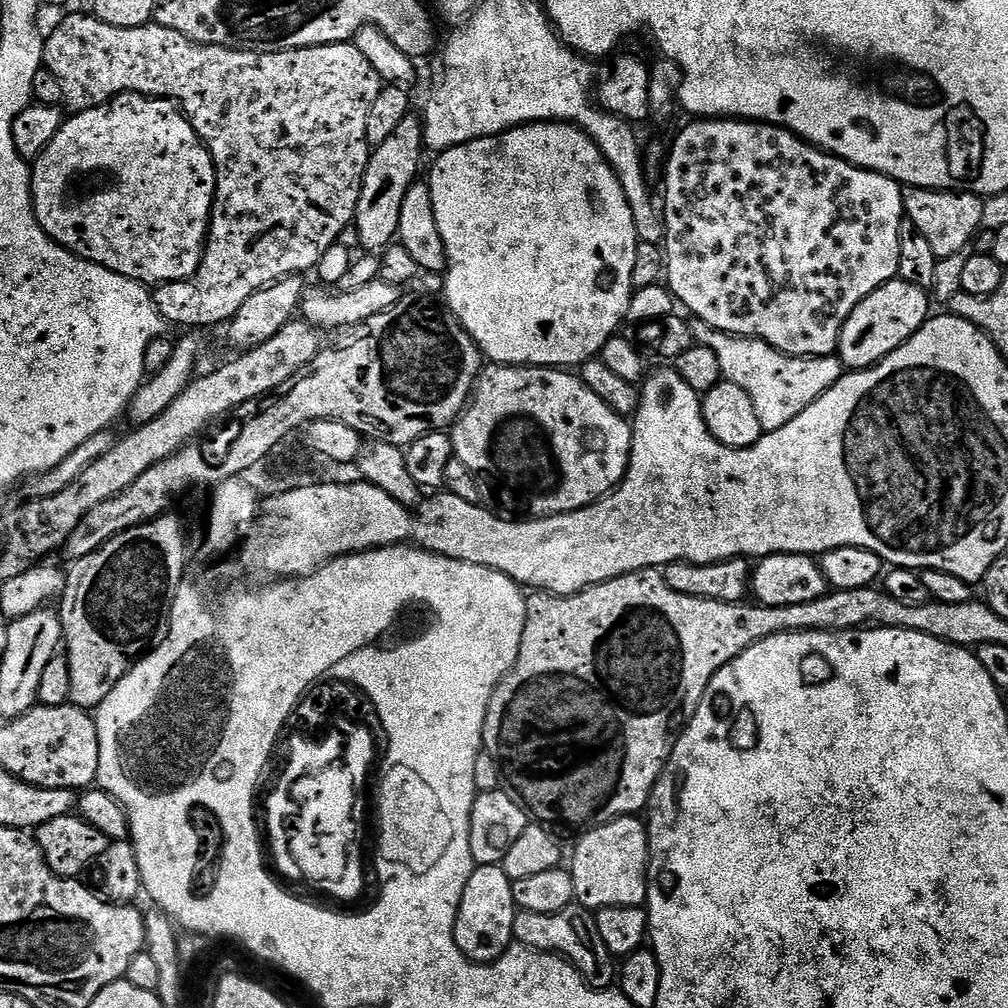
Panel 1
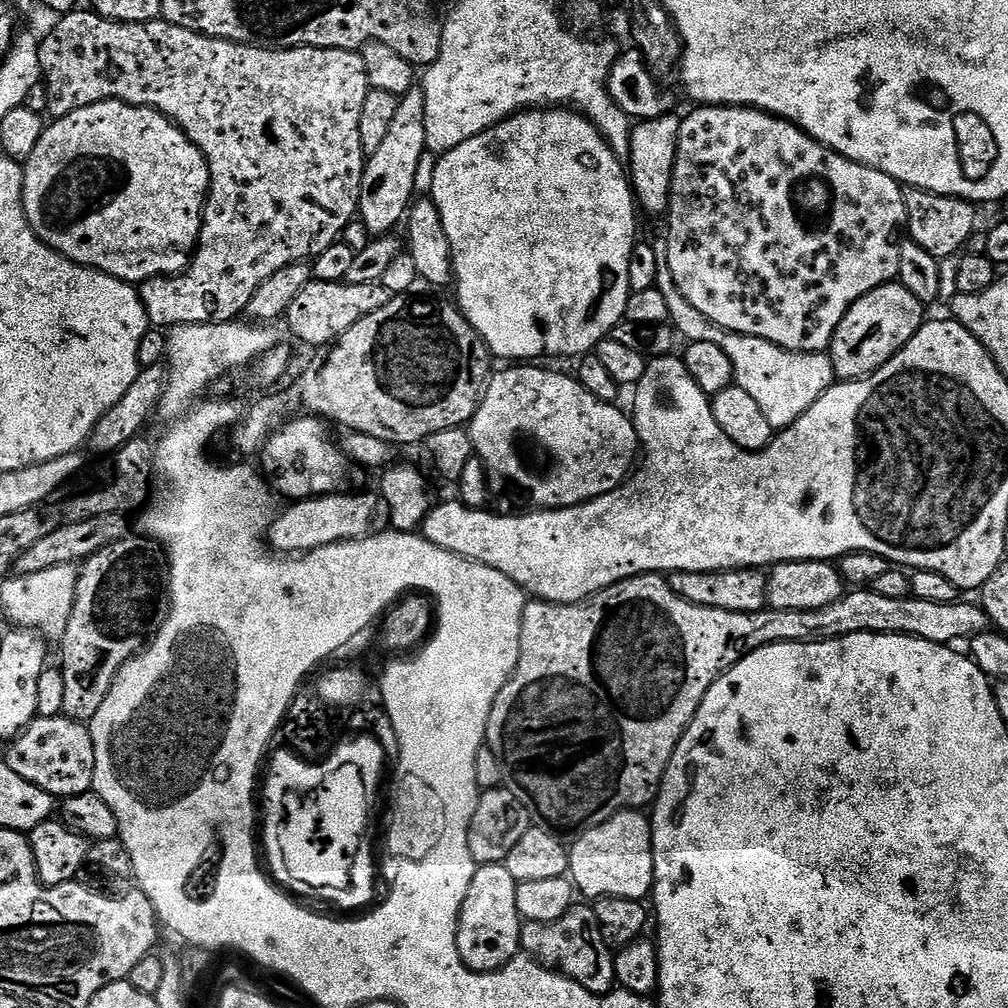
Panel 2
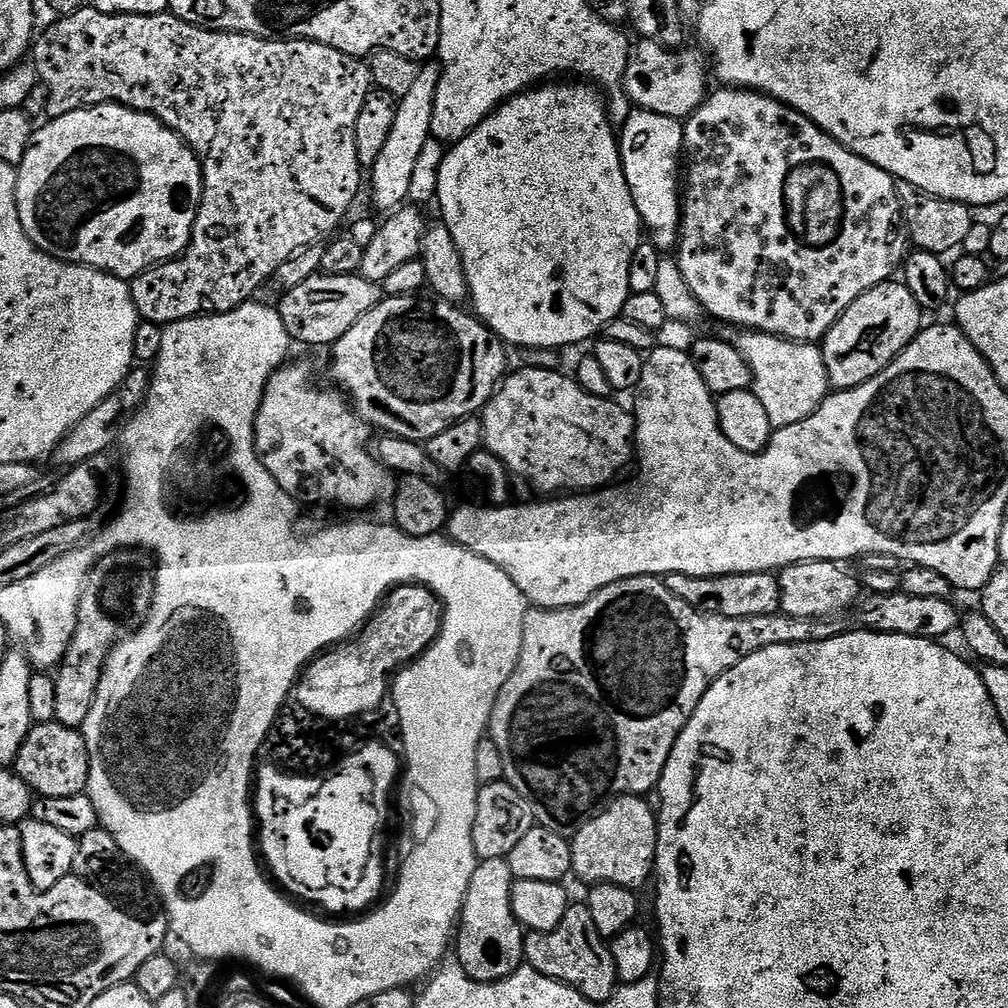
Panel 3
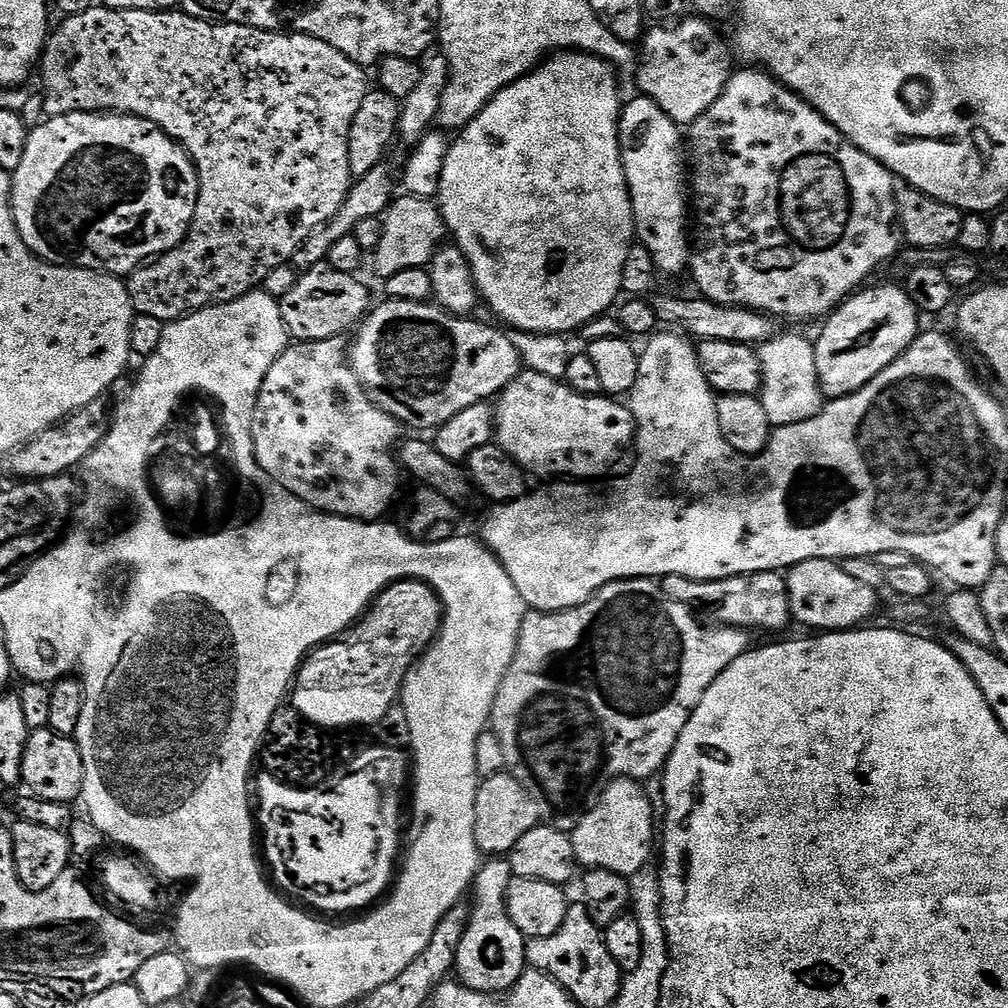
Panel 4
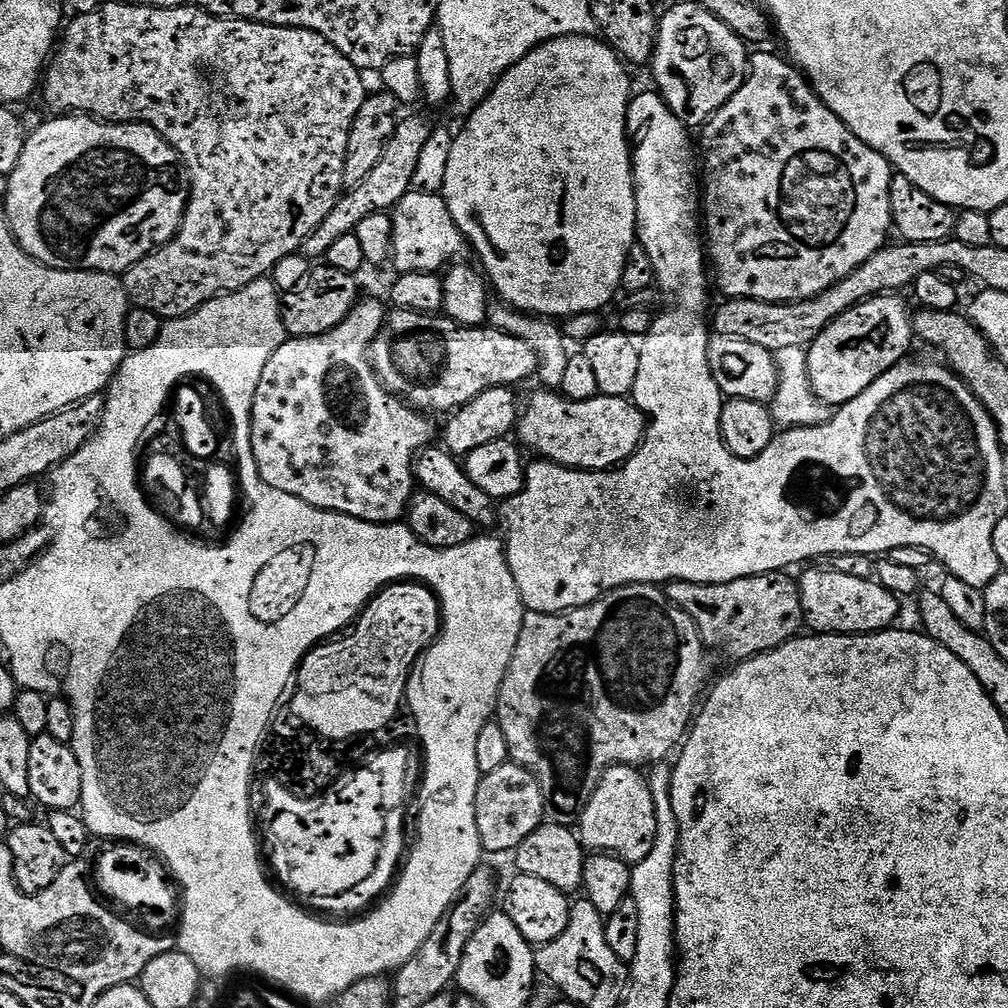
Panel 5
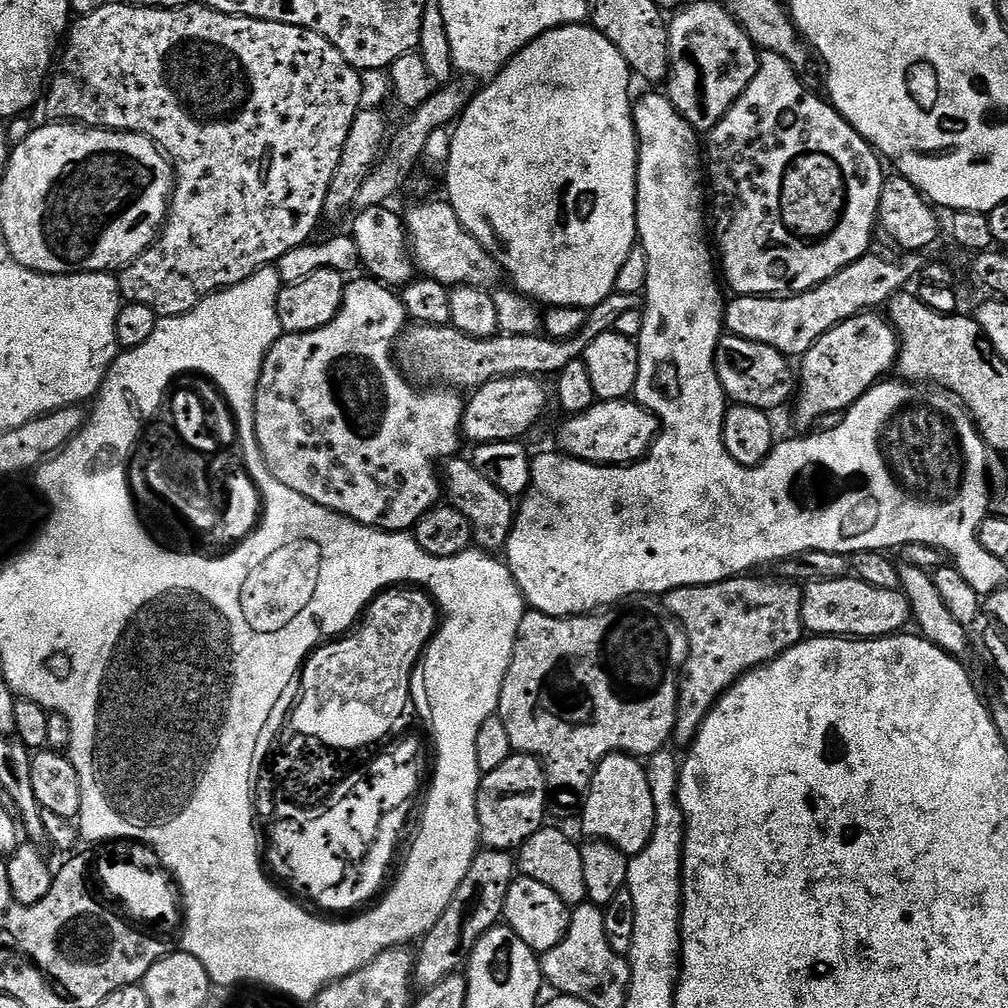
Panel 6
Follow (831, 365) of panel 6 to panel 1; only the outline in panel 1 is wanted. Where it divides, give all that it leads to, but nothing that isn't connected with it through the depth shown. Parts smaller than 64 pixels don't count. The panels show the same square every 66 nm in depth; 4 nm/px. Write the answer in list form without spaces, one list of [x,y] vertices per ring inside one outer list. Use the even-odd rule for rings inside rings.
[[[897,278],[874,290],[874,294],[862,298],[862,302],[854,306],[850,318],[846,318],[840,331],[840,363],[848,370],[873,368],[875,364],[880,364],[929,319],[928,296],[925,289],[910,286],[910,282]]]

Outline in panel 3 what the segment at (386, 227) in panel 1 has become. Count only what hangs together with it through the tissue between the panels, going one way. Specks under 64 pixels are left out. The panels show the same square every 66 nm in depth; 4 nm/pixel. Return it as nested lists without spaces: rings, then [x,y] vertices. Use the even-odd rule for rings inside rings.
[[[423,63],[412,89],[409,89],[409,93],[402,96],[397,103],[393,129],[390,130],[386,144],[370,170],[372,200],[375,206],[382,210],[381,212],[395,211],[408,200],[410,181],[416,161],[424,144],[431,139],[434,97],[440,81],[440,70],[439,63]]]

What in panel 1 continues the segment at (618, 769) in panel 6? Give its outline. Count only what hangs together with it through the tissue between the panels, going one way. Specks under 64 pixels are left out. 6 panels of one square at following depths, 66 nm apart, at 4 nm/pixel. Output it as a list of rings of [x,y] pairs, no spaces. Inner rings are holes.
[[[619,816],[597,828],[587,829],[576,844],[570,871],[575,903],[599,910],[614,906],[641,907],[648,899],[648,829],[643,819]]]

